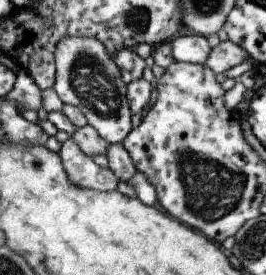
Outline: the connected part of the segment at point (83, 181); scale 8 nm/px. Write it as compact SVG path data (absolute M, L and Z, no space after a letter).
M70 137L59 151L63 169L73 185L98 192L116 191L119 180L109 168L100 168L91 156L85 155Z

